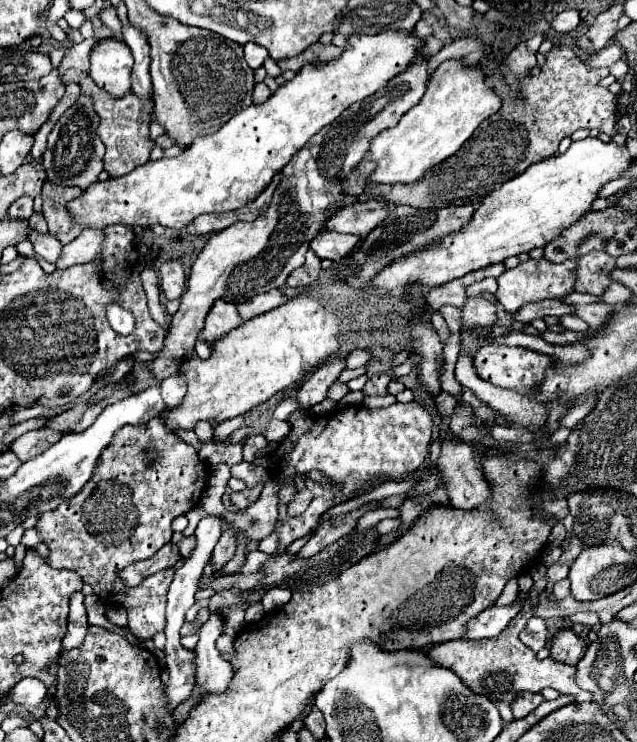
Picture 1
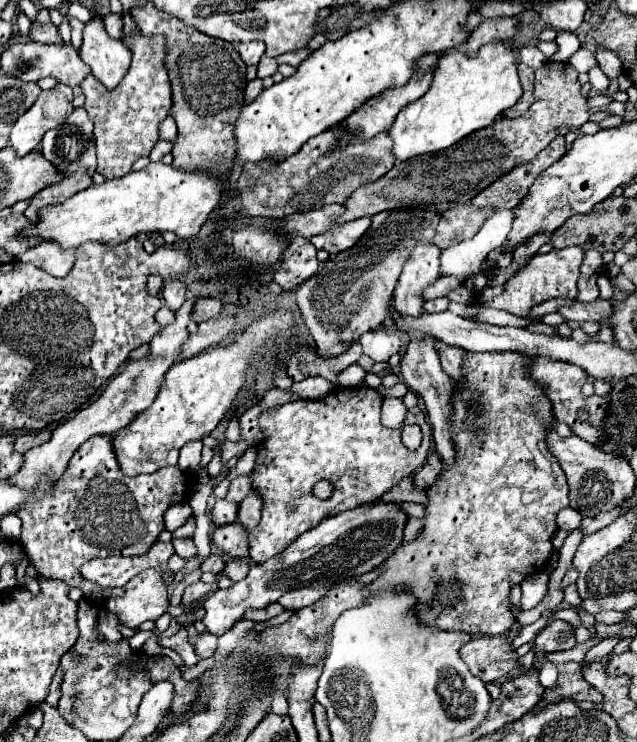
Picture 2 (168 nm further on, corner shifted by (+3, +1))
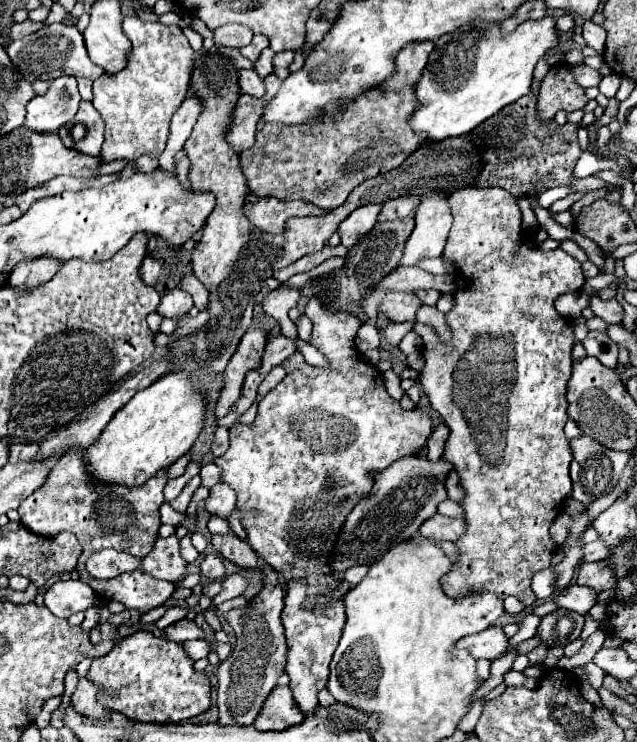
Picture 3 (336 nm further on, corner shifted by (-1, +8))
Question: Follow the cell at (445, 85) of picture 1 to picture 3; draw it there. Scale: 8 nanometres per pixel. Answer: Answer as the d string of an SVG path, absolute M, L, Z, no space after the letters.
M551 16L539 21L529 19L509 35L501 35L499 23L483 21L481 27L469 25L439 37L415 91L421 107L409 119L409 125L415 133L425 133L431 141L473 131L505 105L529 93L537 61L557 44L556 22Z

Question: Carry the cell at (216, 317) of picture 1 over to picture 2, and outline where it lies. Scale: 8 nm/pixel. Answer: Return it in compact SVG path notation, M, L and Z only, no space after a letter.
M197 298L193 312L191 312L191 318L197 324L201 324L203 320L211 320L213 316L217 316L221 312L221 308L223 308L223 304L217 298Z

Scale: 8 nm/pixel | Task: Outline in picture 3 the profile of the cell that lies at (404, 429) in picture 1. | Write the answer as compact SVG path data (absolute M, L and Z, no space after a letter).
M317 297L309 299L305 311L313 321L313 335L309 343L325 355L327 367L307 365L299 351L285 359L281 363L281 367L287 371L285 379L259 403L257 417L251 425L233 425L229 429L229 449L221 457L215 457L213 463L221 467L221 481L237 493L237 507L243 511L241 521L247 531L249 545L259 557L263 557L277 573L285 577L287 595L281 615L287 639L285 671L291 679L289 685L295 701L299 703L301 711L309 715L319 705L317 693L327 683L329 663L345 625L343 597L333 597L333 591L339 589L343 581L333 575L329 565L329 547L335 547L335 537L343 527L343 517L347 517L347 513L351 513L351 509L367 493L371 493L375 473L381 473L393 461L405 455L419 453L433 433L433 423L425 411L405 411L401 409L399 401L389 397L383 385L383 373L355 347L357 331L363 325L359 317L353 313L331 311Z

